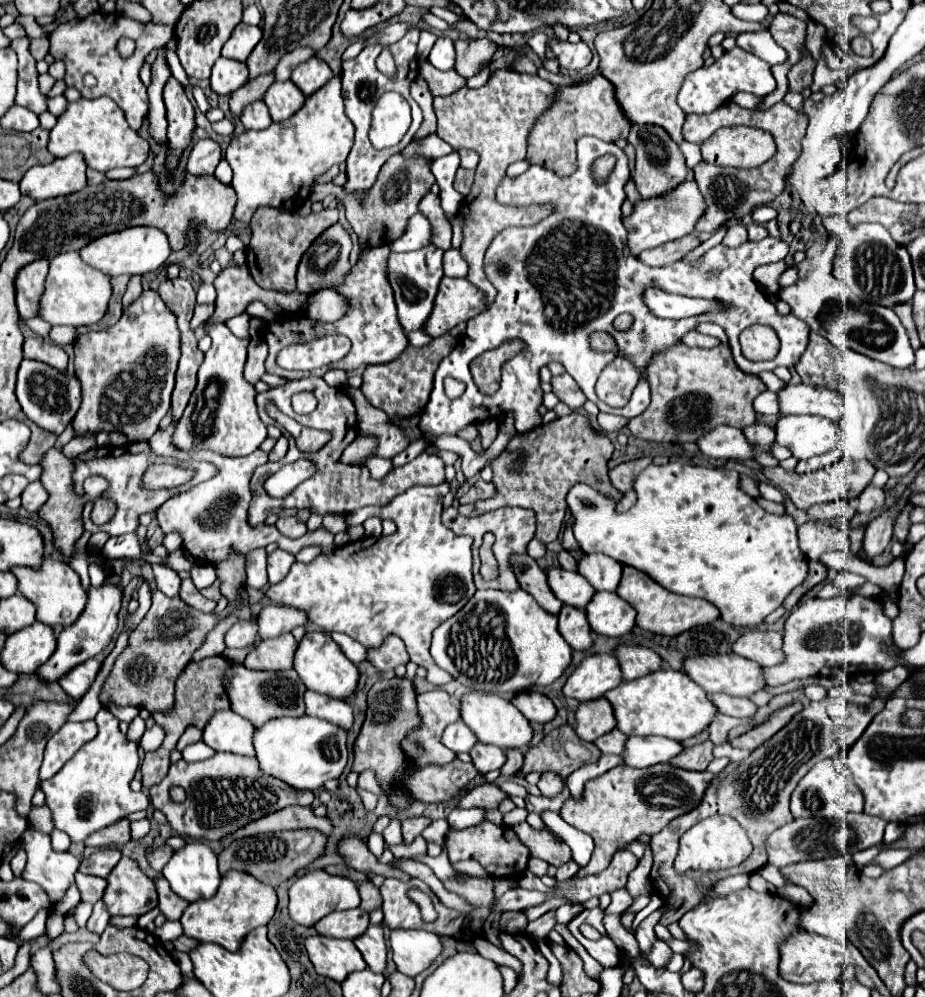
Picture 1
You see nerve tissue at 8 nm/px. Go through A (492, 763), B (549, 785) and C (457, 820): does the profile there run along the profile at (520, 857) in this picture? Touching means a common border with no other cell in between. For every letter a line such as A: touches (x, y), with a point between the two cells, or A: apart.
A: apart
B: apart
C: touches (467, 826)

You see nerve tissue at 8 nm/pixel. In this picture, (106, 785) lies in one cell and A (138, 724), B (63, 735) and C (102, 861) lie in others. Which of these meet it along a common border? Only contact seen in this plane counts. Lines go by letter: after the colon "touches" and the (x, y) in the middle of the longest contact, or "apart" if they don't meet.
A: touches (130, 739)
B: touches (74, 753)
C: apart

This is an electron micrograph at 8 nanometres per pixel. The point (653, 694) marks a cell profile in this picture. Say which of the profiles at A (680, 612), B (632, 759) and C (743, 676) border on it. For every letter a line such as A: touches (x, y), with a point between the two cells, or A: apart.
A: apart
B: touches (656, 735)
C: touches (695, 682)

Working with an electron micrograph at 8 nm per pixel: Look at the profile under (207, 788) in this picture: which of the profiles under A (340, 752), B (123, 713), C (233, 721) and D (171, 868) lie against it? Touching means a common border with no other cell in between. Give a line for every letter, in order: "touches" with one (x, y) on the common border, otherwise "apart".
A: touches (280, 779)
B: apart
C: touches (235, 753)
D: touches (197, 840)

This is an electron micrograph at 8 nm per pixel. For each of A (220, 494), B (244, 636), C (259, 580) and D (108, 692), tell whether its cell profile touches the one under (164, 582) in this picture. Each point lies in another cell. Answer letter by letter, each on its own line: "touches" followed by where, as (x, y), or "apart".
A: apart
B: apart
C: apart
D: touches (167, 595)

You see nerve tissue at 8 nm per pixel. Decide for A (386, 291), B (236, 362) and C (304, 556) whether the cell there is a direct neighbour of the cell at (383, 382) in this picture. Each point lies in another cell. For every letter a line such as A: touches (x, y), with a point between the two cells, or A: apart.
A: touches (388, 361)
B: apart
C: apart

